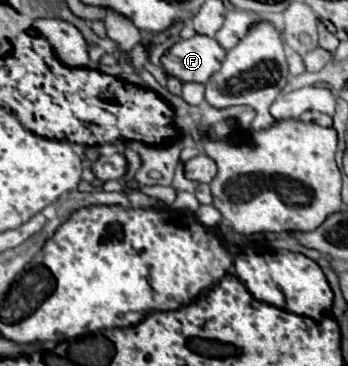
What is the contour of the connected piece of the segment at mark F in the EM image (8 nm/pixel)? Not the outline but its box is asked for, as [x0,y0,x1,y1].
[161,34,225,84]

